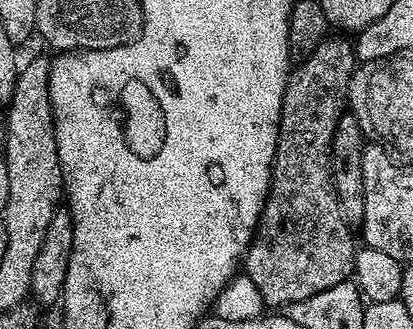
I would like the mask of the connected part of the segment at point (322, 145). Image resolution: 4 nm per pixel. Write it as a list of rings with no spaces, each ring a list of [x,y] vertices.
[[[332,35],[320,42],[318,48],[314,49],[305,60],[301,60],[289,72],[286,89],[283,91],[282,109],[280,110],[280,139],[276,142],[276,162],[272,164],[272,184],[268,187],[268,199],[264,202],[264,213],[260,216],[256,238],[252,240],[248,252],[244,254],[242,260],[243,274],[248,275],[249,279],[258,287],[261,291],[261,297],[264,298],[265,304],[269,308],[284,309],[294,301],[306,301],[306,297],[314,297],[314,293],[322,293],[322,289],[330,289],[334,285],[343,283],[353,274],[358,243],[357,240],[356,243],[352,240],[353,228],[349,227],[342,217],[342,209],[338,205],[338,197],[332,180],[332,142],[334,141],[336,126],[348,101],[349,83],[357,66],[358,58],[353,42],[350,39],[348,41]]]

